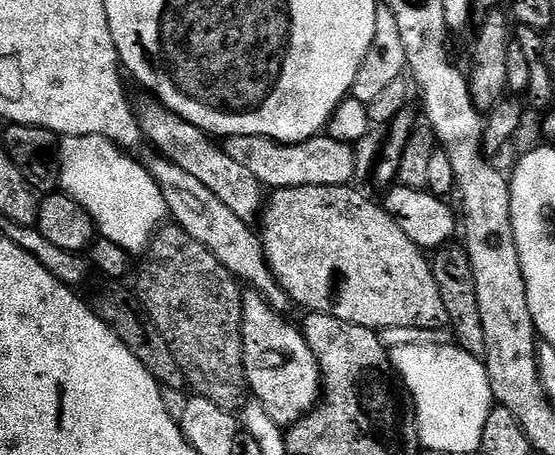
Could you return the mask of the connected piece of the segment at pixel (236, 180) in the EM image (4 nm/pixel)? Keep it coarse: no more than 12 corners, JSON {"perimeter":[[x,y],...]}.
{"perimeter":[[158,101],[143,138],[254,224],[265,188],[207,132]]}

